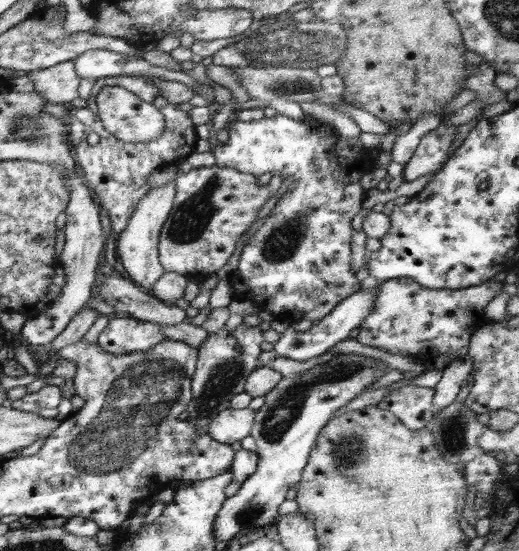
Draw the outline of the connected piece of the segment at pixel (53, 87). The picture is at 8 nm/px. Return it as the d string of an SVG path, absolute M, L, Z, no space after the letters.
M68 60L45 70L31 71L28 77L46 104L71 105L79 97L78 87L81 80L76 75L74 66L74 61Z

